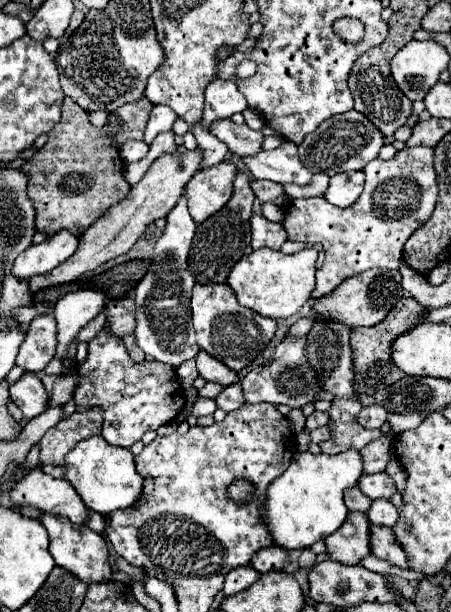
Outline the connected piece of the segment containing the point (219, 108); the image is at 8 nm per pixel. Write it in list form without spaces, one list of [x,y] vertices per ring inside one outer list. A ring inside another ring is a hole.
[[[212,80],[206,88],[206,104],[204,104],[204,116],[200,122],[204,128],[210,130],[210,124],[216,120],[230,118],[236,112],[244,112],[248,108],[244,96],[240,96],[236,84],[232,80]]]

